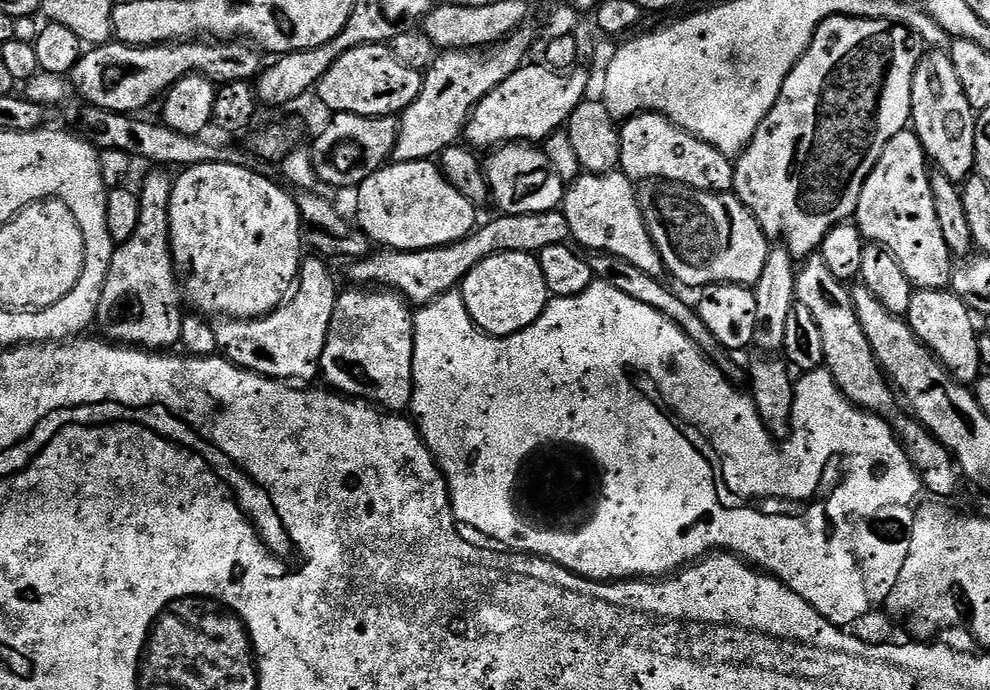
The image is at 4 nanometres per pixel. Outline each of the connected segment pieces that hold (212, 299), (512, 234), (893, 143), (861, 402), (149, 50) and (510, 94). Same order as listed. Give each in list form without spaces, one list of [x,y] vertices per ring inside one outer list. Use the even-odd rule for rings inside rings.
[[[196,164],[192,168],[185,168],[175,177],[170,198],[170,238],[172,239],[172,260],[176,263],[179,279],[182,281],[183,291],[193,300],[195,307],[201,313],[211,314],[216,318],[235,318],[237,320],[256,320],[259,316],[266,316],[273,312],[279,304],[288,299],[300,278],[300,267],[306,259],[306,225],[301,219],[296,197],[287,187],[279,188],[272,180],[267,180],[264,172],[251,172],[242,166],[229,164]]]
[[[563,211],[539,212],[538,214],[496,214],[493,220],[479,225],[469,236],[442,248],[424,248],[421,252],[376,250],[367,256],[353,259],[348,276],[356,286],[379,286],[384,290],[399,292],[409,305],[431,304],[442,294],[463,285],[465,278],[486,258],[507,252],[539,254],[546,246],[568,244],[572,240],[570,222]]]
[[[915,131],[894,134],[886,150],[882,150],[882,158],[878,158],[874,170],[862,186],[854,223],[865,241],[886,246],[886,250],[898,258],[898,266],[902,266],[906,278],[910,278],[913,289],[938,290],[951,285],[954,257],[938,227],[930,161]]]
[[[813,254],[799,265],[796,274],[796,298],[802,306],[810,310],[810,314],[814,314],[814,322],[818,322],[818,330],[822,333],[824,367],[832,375],[845,398],[866,412],[888,414],[896,400],[898,404],[897,393],[881,370],[880,363],[876,361],[876,355],[862,330],[862,322],[858,322],[851,291],[846,287],[845,281],[830,274],[830,266],[826,266],[820,255]]]
[[[195,40],[133,46],[119,42],[97,44],[81,55],[70,74],[71,83],[93,108],[107,112],[140,114],[152,100],[159,101],[184,76],[201,74],[217,85],[255,79],[264,66],[261,51],[246,40]]]
[[[540,62],[532,63],[525,63],[524,67],[510,74],[506,82],[490,90],[482,102],[478,102],[466,129],[467,143],[473,149],[496,150],[517,142],[547,141],[548,137],[557,135],[571,121],[574,110],[589,95],[587,71],[557,70]]]

